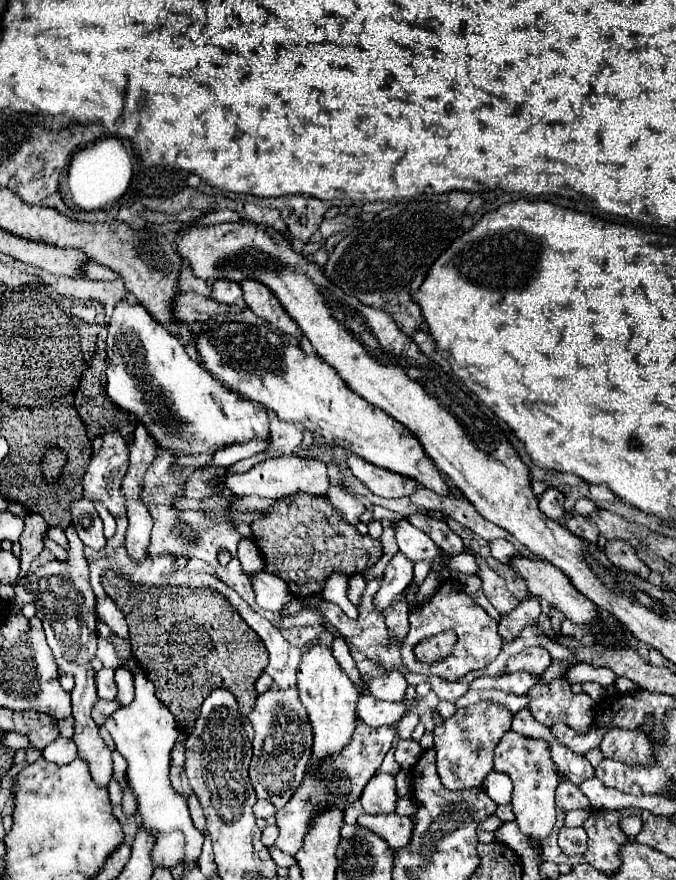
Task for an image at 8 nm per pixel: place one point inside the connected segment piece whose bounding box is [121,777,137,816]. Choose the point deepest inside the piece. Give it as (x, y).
(129, 805)

